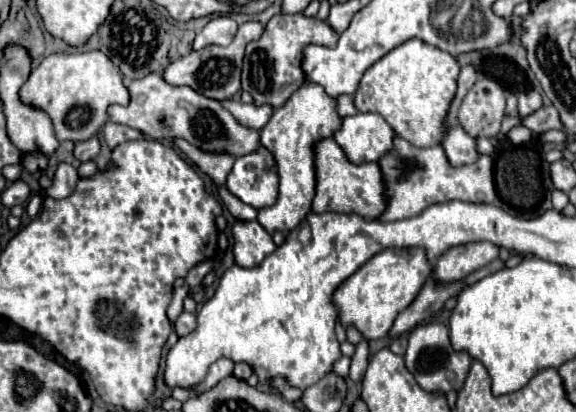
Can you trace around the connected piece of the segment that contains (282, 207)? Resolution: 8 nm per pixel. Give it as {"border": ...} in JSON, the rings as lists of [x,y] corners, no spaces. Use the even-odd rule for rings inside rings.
{"border":[[[302,85],[282,107],[274,109],[274,115],[260,131],[260,143],[274,155],[278,163],[280,189],[278,199],[272,207],[258,209],[258,223],[272,235],[274,231],[288,233],[306,213],[310,213],[314,199],[314,141],[318,137],[328,137],[334,129],[338,129],[340,117],[336,113],[336,99],[332,99],[320,85]]]}

